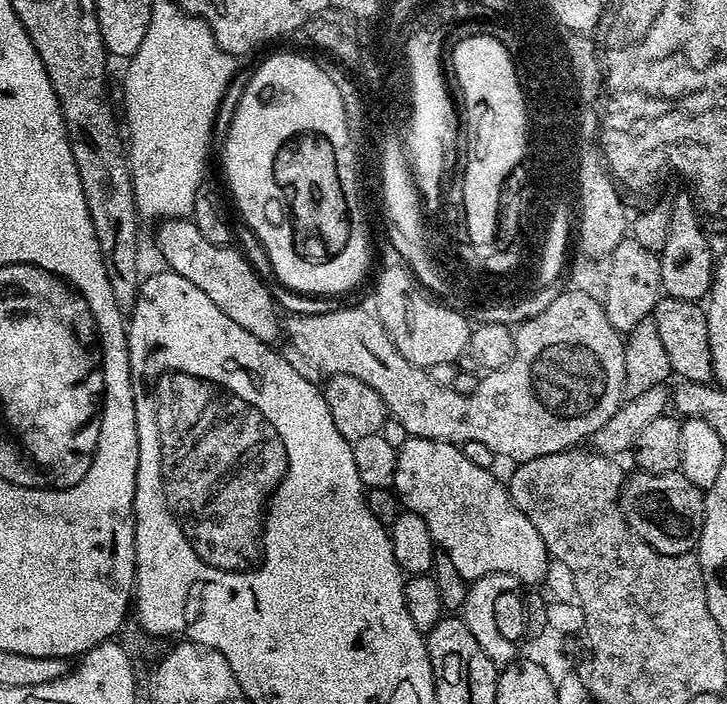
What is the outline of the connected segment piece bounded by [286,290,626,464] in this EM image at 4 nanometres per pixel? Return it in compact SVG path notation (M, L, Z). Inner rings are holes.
M563 290L558 294L558 298L555 298L554 302L550 302L540 313L534 314L528 320L517 323L514 328L516 333L514 338L514 358L510 358L510 362L506 362L506 366L481 375L480 385L478 390L474 390L474 394L458 394L451 386L434 382L434 378L430 378L427 370L419 368L417 364L411 364L398 350L398 346L394 346L394 342L388 337L388 331L382 326L379 316L376 315L375 311L369 309L367 312L364 308L342 306L333 312L323 312L313 316L289 315L287 317L288 320L286 320L286 340L289 345L296 347L304 356L315 361L315 364L321 367L324 374L334 376L350 374L354 378L362 378L362 382L366 382L366 386L374 386L374 390L378 390L378 394L382 398L385 409L390 413L391 419L402 422L402 426L406 426L409 437L417 436L427 440L441 440L447 444L455 444L457 446L463 446L466 442L482 442L482 446L490 446L490 450L496 453L497 457L504 459L505 456L506 459L512 460L511 462L521 464L530 458L538 458L542 454L554 454L567 448L575 448L581 442L587 441L595 432L602 430L602 426L606 426L606 422L610 422L610 418L614 418L614 414L620 409L620 405L626 399L624 394L626 362L624 361L624 340L621 333L617 332L614 326L610 326L610 318L606 318L603 303L597 297L595 300L591 291L579 291L570 292L570 290Z

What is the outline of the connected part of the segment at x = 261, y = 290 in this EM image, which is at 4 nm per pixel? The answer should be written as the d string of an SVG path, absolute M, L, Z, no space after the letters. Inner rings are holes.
M168 218L161 224L164 225L156 232L156 244L160 247L165 262L168 263L165 265L171 271L182 274L182 278L186 278L186 282L194 282L194 286L198 286L198 290L202 290L202 294L206 294L206 298L210 298L210 302L214 302L214 306L218 306L218 310L222 310L222 314L226 314L234 322L238 322L238 326L242 326L242 330L254 334L254 338L258 338L263 344L271 345L276 342L272 340L278 339L279 336L281 339L282 320L276 317L278 305L272 299L269 285L260 279L243 251L232 246L214 245L209 239L202 236L198 226L188 218Z

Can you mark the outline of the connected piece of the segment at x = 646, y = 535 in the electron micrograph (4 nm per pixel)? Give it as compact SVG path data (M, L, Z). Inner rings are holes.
M633 471L625 479L624 490L620 494L620 509L624 511L626 522L640 537L654 550L658 550L667 556L683 556L691 553L699 545L702 534L702 522L704 521L705 493L696 488L684 477L683 472L653 472Z

